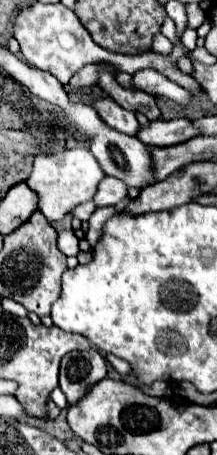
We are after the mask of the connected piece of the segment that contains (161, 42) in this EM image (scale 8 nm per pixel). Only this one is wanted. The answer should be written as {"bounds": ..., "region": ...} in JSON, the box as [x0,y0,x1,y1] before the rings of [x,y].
{"bounds":[152,33,173,55],"region":[[[158,33],[153,38],[152,51],[168,55],[172,51],[173,45],[170,40]]]}

